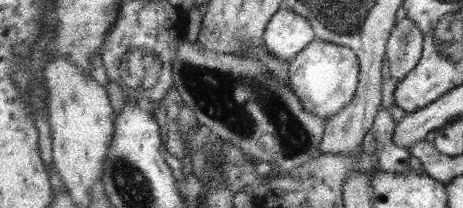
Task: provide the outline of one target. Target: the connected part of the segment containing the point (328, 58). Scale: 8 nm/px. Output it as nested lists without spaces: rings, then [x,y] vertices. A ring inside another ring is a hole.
[[[315,38],[289,64],[289,88],[302,103],[302,108],[313,116],[326,120],[354,98],[354,92],[358,88],[360,64],[352,49]]]

